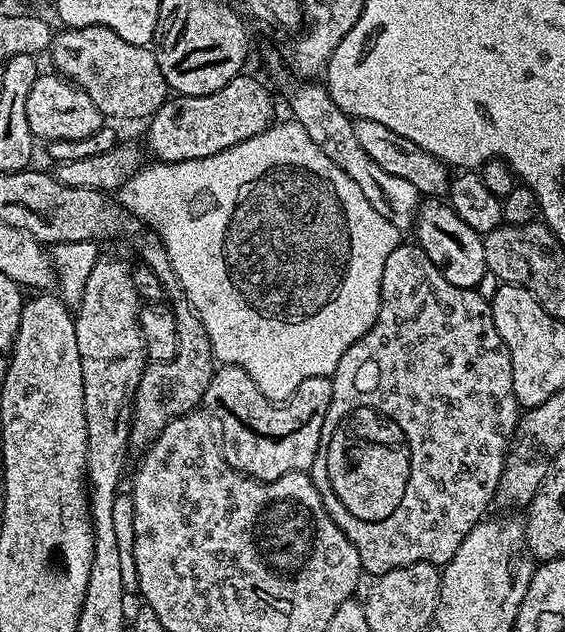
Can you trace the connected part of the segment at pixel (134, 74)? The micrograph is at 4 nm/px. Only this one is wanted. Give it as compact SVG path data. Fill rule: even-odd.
M87 26L86 28L64 28L55 35L50 47L52 54L51 69L61 78L67 78L75 86L80 86L82 92L94 100L101 115L112 118L144 118L151 119L157 108L169 97L170 91L162 72L158 68L155 53L149 47L130 44L122 40L113 30L105 30L103 26Z

